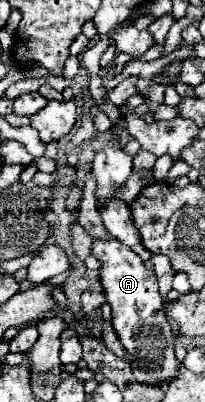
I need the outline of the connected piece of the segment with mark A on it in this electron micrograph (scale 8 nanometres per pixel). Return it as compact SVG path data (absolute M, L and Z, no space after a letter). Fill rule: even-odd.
M94 240L92 254L102 262L100 268L100 284L104 286L106 300L112 306L112 326L118 334L124 350L128 352L128 362L134 368L152 372L156 380L150 380L150 386L164 386L164 382L170 382L176 378L178 370L182 368L182 362L174 354L174 340L172 326L166 318L164 302L158 292L156 276L146 270L142 258L132 252L132 248L120 244L118 240Z

